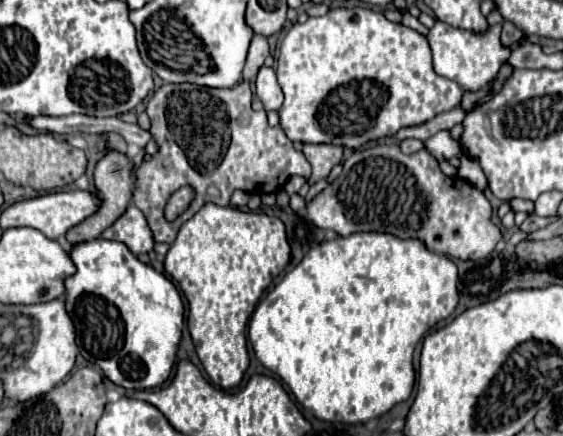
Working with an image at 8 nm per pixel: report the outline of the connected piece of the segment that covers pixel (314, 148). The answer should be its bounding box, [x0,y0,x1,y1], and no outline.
[304,145,342,185]

